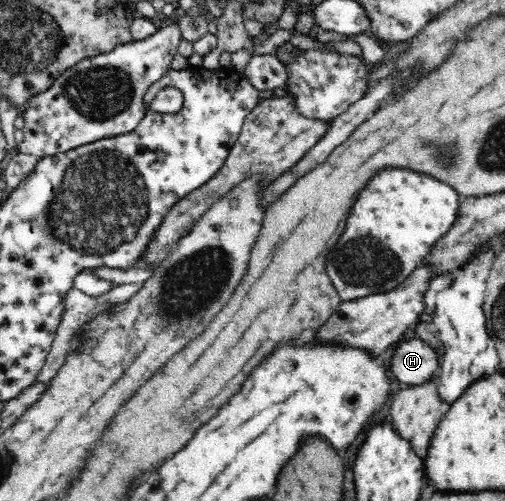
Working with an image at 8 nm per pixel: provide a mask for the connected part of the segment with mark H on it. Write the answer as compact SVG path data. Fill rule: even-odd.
M410 334L394 345L389 365L400 382L417 385L434 377L432 372L440 358L427 342Z

